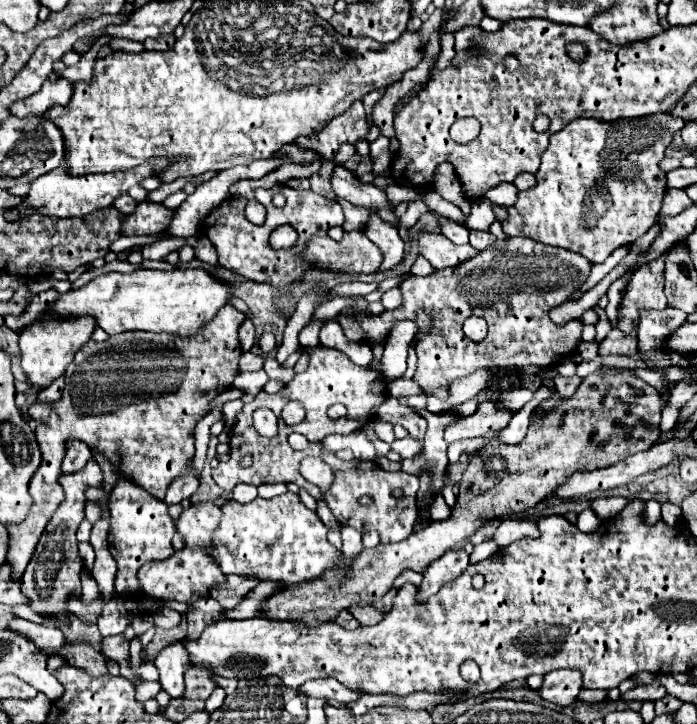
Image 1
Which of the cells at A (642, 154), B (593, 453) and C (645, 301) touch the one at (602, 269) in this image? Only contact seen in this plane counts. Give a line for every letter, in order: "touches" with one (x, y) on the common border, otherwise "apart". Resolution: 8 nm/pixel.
A: touches (612, 253)
B: apart
C: apart

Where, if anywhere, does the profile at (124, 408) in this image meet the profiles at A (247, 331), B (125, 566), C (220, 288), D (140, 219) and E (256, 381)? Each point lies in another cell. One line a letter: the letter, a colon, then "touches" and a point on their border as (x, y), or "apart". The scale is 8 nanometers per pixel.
A: touches (238, 334)
B: touches (142, 487)
C: touches (197, 332)
D: apart
E: touches (234, 379)

